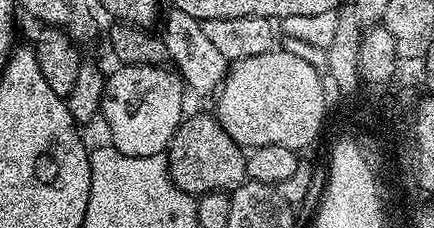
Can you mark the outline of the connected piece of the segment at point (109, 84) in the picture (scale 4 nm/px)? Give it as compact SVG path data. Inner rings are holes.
M120 65L111 74L107 74L104 83L104 95L100 99L100 113L102 121L108 124L108 133L112 136L111 148L135 157L149 157L150 155L161 155L167 150L172 141L174 131L180 126L185 116L184 91L186 84L176 71L160 73L155 65Z

